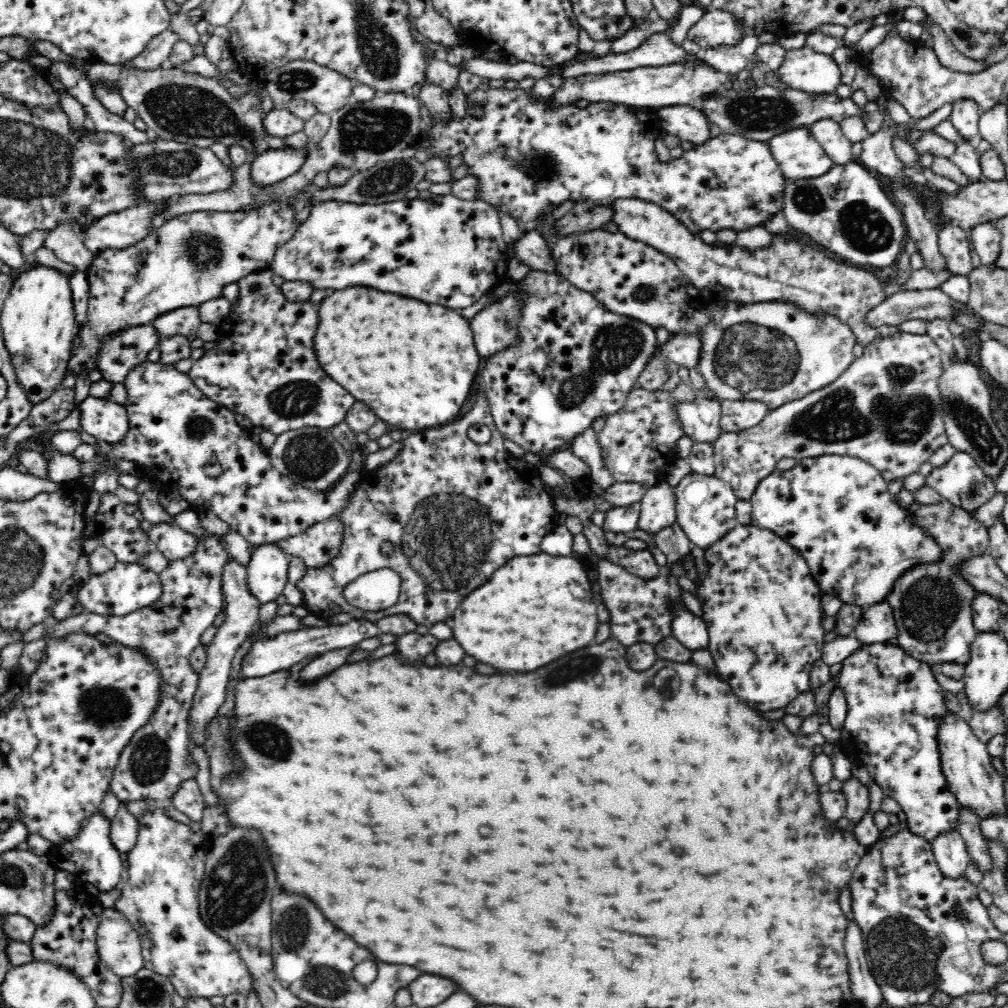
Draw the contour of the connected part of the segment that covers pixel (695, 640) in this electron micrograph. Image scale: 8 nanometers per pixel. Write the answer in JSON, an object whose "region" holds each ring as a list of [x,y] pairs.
{"region":[[[681,601],[672,606],[671,634],[692,651],[707,649],[709,632],[702,617],[694,616]]]}

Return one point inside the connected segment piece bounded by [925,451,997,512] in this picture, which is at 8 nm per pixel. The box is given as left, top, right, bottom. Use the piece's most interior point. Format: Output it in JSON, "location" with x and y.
{"location":[961,481]}

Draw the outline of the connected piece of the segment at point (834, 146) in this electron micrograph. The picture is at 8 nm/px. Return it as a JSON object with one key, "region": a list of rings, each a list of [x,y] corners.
{"region":[[[831,119],[818,120],[809,128],[835,164],[843,165],[852,161],[854,157],[851,151],[852,142],[844,136],[838,122]]]}

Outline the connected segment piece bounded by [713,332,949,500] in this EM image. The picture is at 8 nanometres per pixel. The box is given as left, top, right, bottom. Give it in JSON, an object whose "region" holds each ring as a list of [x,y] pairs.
{"region":[[[900,332],[876,338],[864,345],[862,356],[855,357],[832,384],[770,410],[762,422],[752,428],[723,432],[713,442],[714,476],[730,484],[739,500],[750,500],[760,480],[772,475],[782,458],[793,458],[799,462],[828,453],[853,456],[872,464],[887,484],[918,473],[920,465],[929,462],[930,456],[940,446],[949,443],[939,404],[938,380],[942,376],[943,364],[940,354],[939,346],[926,334]]]}

